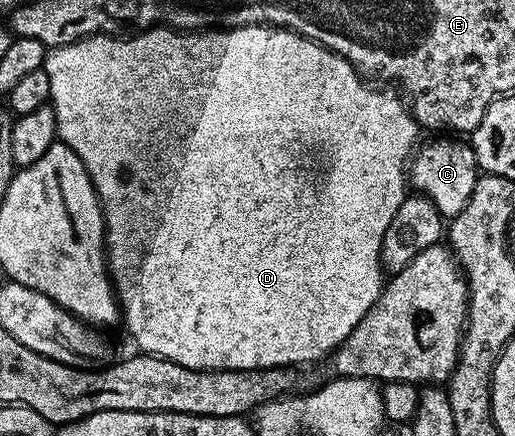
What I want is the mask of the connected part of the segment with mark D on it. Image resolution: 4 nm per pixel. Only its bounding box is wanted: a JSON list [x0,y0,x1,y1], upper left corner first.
[44,23,419,371]

